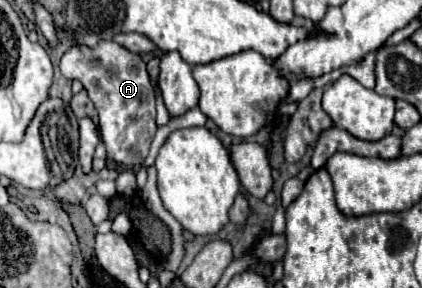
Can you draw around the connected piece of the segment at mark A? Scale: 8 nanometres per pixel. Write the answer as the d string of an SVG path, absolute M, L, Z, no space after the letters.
M102 40L96 48L74 46L60 60L60 70L66 78L80 80L88 90L88 96L100 114L102 142L106 146L108 158L132 170L140 168L156 134L154 86L142 58L118 46L116 42Z

